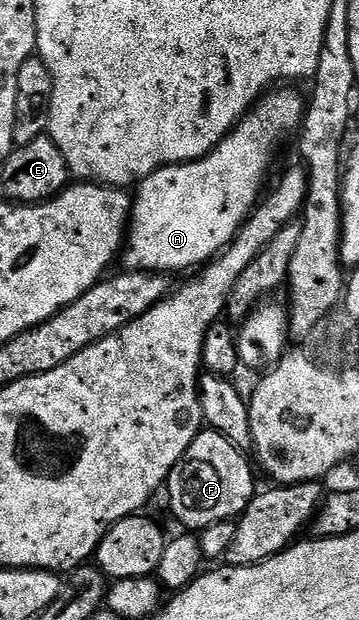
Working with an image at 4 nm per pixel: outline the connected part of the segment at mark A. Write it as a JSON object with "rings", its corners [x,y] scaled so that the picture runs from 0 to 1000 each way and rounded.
{"rings":[[[783,137],[749,144],[682,181],[646,211],[635,211],[560,256],[529,263],[482,263],[474,269],[448,269],[407,289],[390,290],[365,321],[365,358],[354,368],[354,384],[343,394],[345,429],[365,437],[418,440],[485,440],[515,437],[524,431],[557,432],[596,415],[618,410],[646,392],[674,360],[694,352],[708,334],[730,319],[727,300],[738,295],[738,281],[749,276],[749,261],[760,248],[783,237],[802,218],[825,219],[838,208],[855,171],[844,153],[813,147],[813,139]]]}

